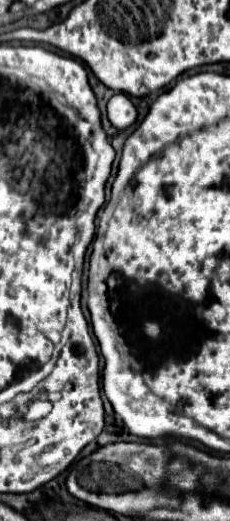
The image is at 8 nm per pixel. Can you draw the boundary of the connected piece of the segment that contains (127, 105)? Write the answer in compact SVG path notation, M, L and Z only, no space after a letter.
M117 93L107 103L107 117L109 117L109 121L111 121L113 127L127 129L129 125L135 123L137 109L129 101L129 97L125 97L123 93Z

